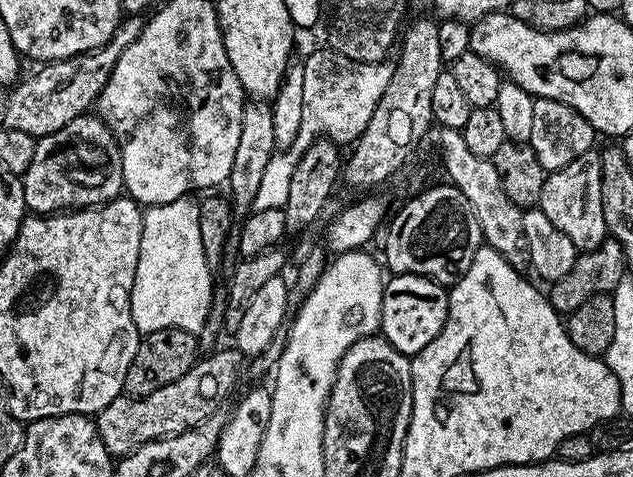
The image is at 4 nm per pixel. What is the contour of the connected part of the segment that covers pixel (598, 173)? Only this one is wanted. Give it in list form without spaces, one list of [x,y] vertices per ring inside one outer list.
[[[595,148],[587,149],[574,163],[566,163],[566,167],[553,169],[544,178],[542,199],[538,206],[562,231],[567,235],[570,243],[578,251],[597,249],[606,239],[608,228],[602,219],[602,163],[600,154]]]

